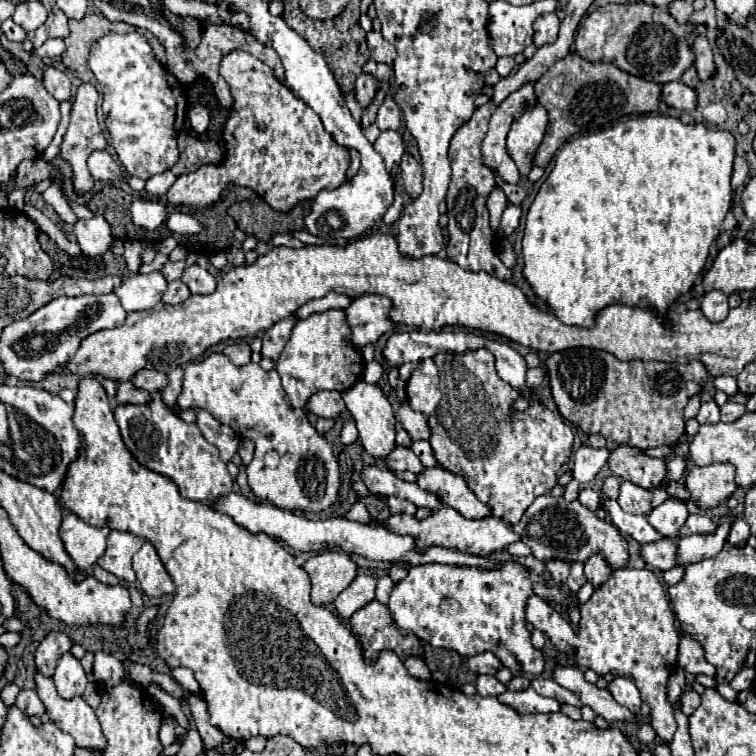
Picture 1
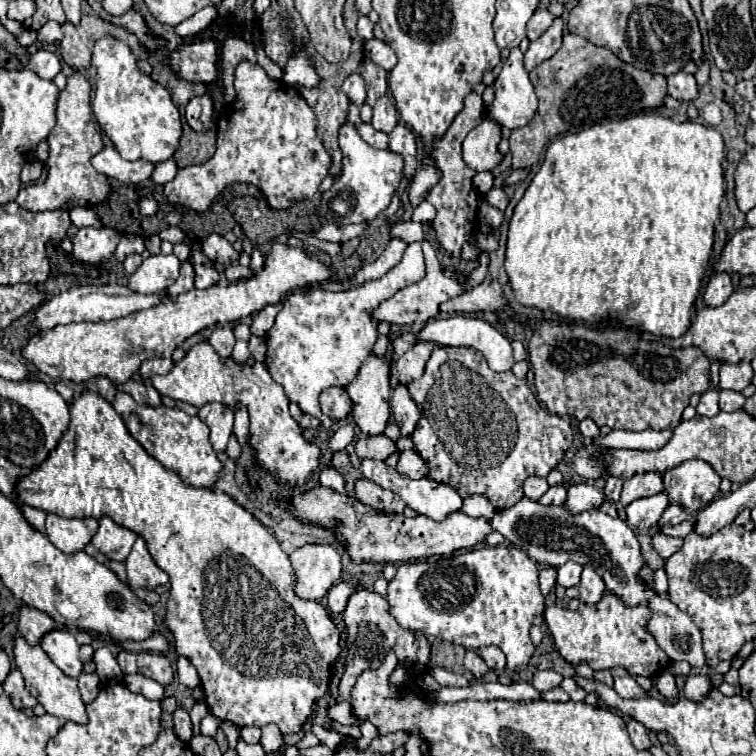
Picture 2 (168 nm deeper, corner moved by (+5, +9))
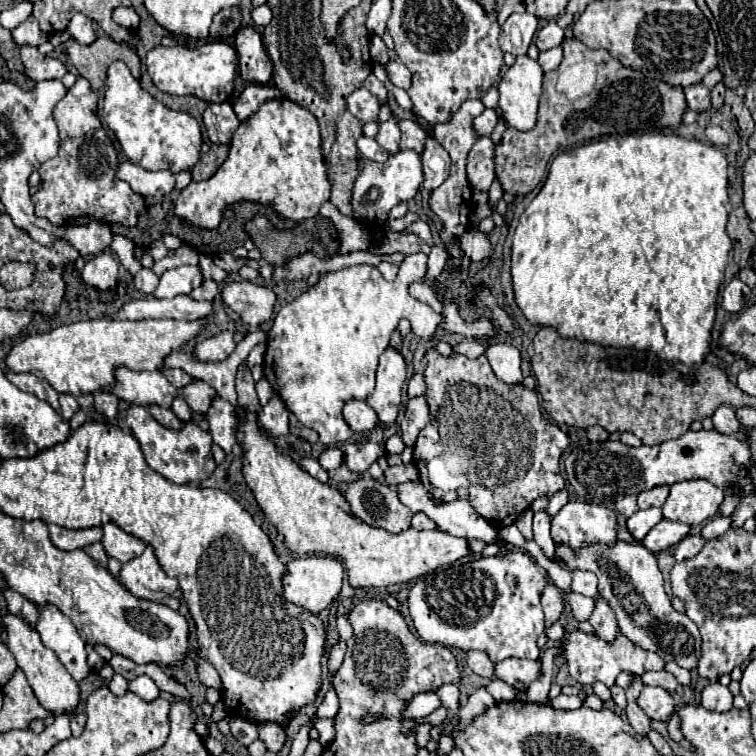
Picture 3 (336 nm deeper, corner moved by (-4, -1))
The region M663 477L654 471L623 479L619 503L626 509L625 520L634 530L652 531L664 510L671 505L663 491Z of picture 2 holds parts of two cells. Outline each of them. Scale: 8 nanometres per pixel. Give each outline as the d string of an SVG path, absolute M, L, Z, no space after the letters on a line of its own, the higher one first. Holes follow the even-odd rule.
M648 471L636 474L623 479L619 503L625 507L634 500L654 496L663 490L663 477L660 473Z
M659 492L654 496L639 498L625 506L625 520L634 530L652 531L658 525L664 510L671 505L670 497L666 492Z

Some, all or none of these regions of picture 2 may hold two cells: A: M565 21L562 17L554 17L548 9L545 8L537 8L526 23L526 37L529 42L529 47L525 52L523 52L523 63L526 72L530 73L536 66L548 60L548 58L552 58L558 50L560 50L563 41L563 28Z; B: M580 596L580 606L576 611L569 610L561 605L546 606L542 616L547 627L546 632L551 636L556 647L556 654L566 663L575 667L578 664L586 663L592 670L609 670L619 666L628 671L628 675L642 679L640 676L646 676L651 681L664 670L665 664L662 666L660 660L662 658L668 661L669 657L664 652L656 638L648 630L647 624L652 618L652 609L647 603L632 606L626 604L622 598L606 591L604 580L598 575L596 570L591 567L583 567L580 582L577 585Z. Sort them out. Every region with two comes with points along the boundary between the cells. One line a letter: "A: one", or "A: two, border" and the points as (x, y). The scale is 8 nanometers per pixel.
A: two, border (555, 17), (551, 24), (537, 38), (530, 41)
B: two, border (605, 590), (595, 604), (581, 603)

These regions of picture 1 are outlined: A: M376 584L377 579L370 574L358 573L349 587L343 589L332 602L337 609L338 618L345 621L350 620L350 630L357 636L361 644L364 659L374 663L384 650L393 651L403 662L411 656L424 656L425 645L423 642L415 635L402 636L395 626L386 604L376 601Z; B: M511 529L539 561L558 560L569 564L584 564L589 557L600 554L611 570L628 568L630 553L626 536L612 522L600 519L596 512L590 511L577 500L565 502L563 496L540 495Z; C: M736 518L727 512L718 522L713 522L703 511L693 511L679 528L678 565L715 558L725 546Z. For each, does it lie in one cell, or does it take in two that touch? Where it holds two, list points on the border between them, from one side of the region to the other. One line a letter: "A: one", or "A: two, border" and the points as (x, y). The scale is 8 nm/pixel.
A: two, border (374, 599), (361, 606), (350, 619)
B: one
C: two, border (717, 522), (711, 533), (696, 532), (678, 538)

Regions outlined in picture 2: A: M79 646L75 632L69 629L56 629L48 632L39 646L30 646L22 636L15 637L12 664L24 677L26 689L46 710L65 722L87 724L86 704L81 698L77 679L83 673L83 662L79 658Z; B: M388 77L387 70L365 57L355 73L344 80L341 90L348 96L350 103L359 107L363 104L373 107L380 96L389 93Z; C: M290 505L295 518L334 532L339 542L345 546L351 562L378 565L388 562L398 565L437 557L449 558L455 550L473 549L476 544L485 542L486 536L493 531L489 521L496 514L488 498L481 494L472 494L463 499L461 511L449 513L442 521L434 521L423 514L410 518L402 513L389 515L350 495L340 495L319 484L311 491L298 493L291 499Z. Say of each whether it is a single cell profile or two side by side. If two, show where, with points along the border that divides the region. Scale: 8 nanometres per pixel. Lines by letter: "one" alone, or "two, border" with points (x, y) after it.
A: two, border (39, 645), (47, 657), (64, 674), (76, 679)
B: two, border (355, 73), (364, 80), (365, 103)
C: two, border (461, 511), (471, 516), (483, 516), (488, 521)

